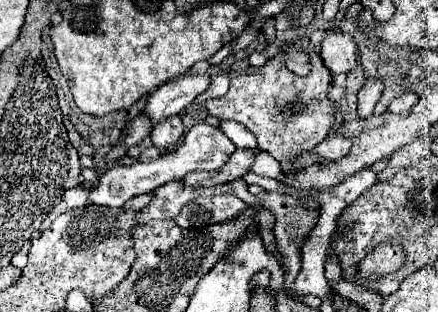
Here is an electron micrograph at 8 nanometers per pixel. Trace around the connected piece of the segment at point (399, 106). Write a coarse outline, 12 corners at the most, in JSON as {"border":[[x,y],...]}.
{"border":[[409,90],[391,102],[387,112],[405,114],[411,110],[419,92]]}

